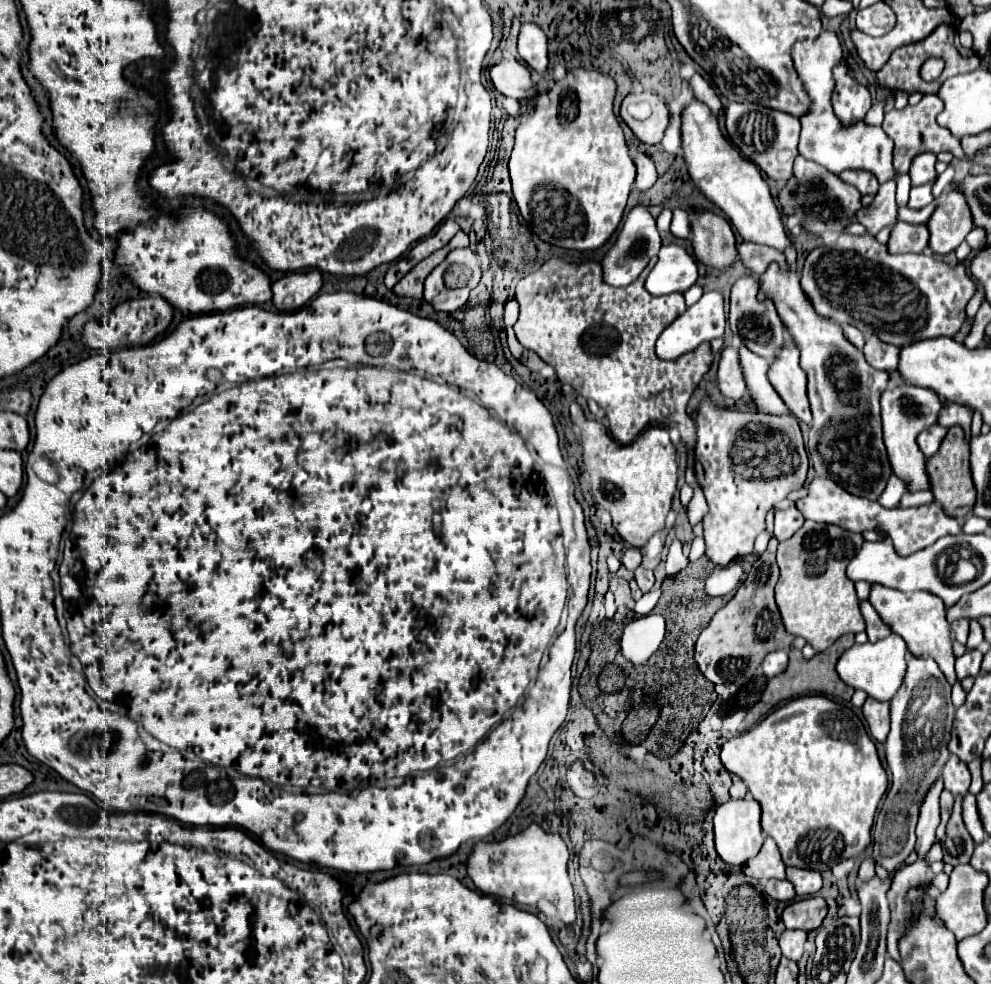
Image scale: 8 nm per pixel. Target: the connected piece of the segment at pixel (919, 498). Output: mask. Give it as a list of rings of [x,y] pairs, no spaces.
[[[905,493],[901,499],[901,507],[919,507],[933,501],[931,493]]]

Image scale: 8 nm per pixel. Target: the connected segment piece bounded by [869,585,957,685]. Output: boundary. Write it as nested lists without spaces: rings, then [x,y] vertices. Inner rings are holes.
[[[873,585],[869,601],[875,607],[875,611],[881,615],[883,623],[887,623],[891,627],[891,633],[901,635],[901,639],[905,639],[905,643],[909,647],[909,653],[913,657],[931,657],[931,659],[935,659],[937,665],[941,667],[945,679],[951,685],[957,681],[951,625],[945,617],[947,607],[943,605],[943,601],[939,597],[933,597],[931,593],[925,593],[925,591],[901,593],[901,591],[889,589],[889,587],[879,587],[879,585],[875,587]]]

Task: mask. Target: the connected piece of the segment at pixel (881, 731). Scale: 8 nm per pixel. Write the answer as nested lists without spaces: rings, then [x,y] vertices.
[[[867,699],[863,705],[863,715],[867,719],[873,739],[877,739],[879,743],[885,743],[889,735],[889,703]]]

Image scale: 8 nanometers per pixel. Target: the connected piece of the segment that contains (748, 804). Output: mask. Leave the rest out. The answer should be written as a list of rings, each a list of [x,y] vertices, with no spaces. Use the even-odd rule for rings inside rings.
[[[729,799],[727,803],[717,805],[715,817],[713,817],[713,831],[715,831],[715,849],[719,857],[729,865],[743,865],[751,857],[755,857],[765,841],[763,829],[761,829],[761,805],[751,799]]]

